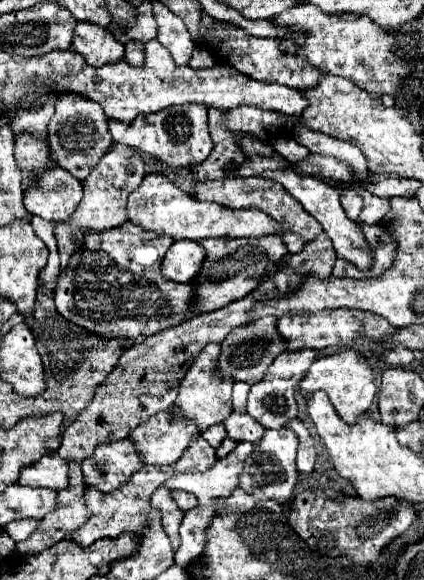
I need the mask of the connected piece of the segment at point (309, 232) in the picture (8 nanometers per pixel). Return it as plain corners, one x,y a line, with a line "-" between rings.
233,177
233,179
223,179
223,181
209,181
209,183
195,183
195,187
189,191
193,197
203,199
203,201
213,201
231,209
259,209
263,213
267,213
271,219
275,219
285,231
279,235
289,253
299,253
305,243
313,241
323,229
319,225
319,221
315,221
315,217
311,217
303,205
293,199
279,183
269,181
269,179
261,179
261,177

